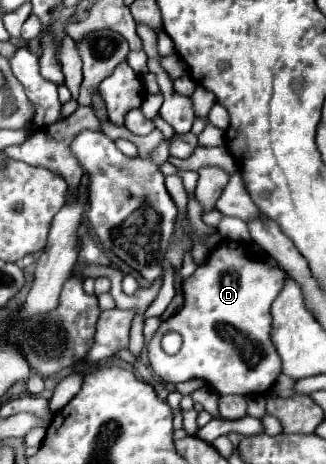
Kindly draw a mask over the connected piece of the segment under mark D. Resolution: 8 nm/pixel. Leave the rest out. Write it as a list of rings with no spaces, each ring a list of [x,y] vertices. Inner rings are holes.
[[[220,242],[208,256],[204,264],[196,268],[196,272],[182,282],[184,292],[184,306],[164,320],[156,330],[152,342],[148,344],[148,358],[154,374],[170,384],[186,382],[186,380],[206,380],[218,394],[266,394],[270,386],[274,386],[276,376],[280,374],[280,364],[272,364],[272,342],[270,342],[270,304],[284,288],[286,272],[276,266],[268,264],[266,260],[252,258],[248,248],[238,242]],[[166,332],[178,332],[182,336],[182,348],[176,356],[168,356],[160,348],[160,340]]]

